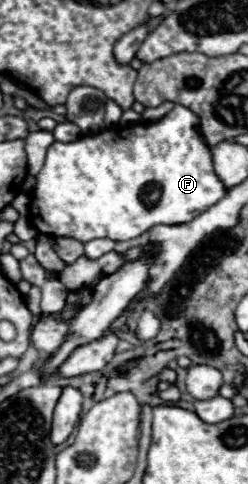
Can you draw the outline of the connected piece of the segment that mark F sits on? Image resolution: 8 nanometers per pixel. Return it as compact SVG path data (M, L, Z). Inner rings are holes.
M176 105L154 123L140 121L134 125L114 125L94 135L82 135L70 143L54 141L30 195L28 219L32 227L44 235L72 237L86 243L102 237L128 241L154 225L180 225L192 221L226 195L226 187L214 171L212 151L198 129L198 115L188 107Z

